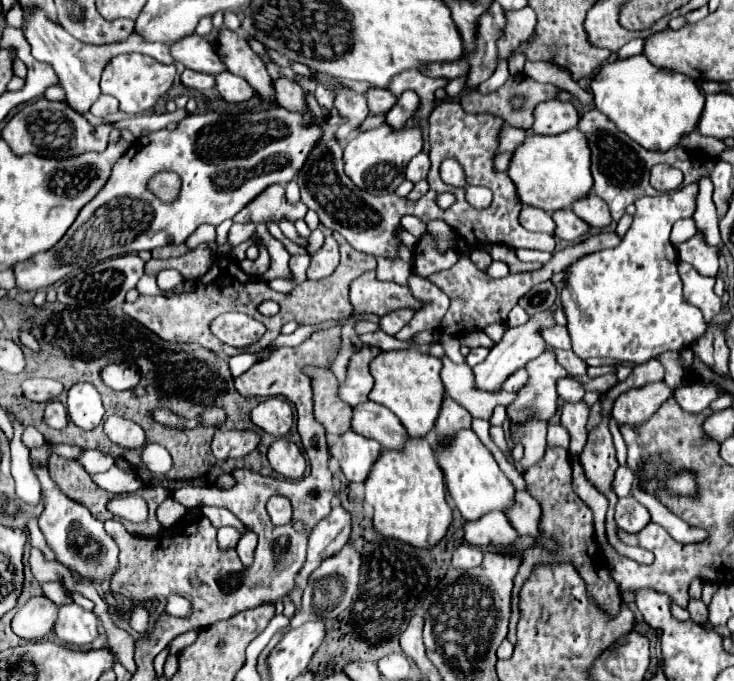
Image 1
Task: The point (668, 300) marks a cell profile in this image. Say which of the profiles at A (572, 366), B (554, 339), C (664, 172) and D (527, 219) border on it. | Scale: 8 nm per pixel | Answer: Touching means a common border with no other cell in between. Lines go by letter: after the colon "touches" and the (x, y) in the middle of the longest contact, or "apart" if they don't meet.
A: touches (576, 354)
B: touches (569, 336)
C: touches (670, 190)
D: apart

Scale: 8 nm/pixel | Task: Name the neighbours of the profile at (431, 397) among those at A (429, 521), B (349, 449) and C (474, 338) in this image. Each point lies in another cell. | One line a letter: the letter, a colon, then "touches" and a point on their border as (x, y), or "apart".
A: touches (416, 437)
B: apart
C: apart

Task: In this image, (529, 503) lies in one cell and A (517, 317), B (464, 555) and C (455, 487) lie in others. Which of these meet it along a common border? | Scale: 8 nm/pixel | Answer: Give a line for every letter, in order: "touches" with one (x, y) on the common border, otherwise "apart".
A: apart
B: apart
C: touches (512, 501)

